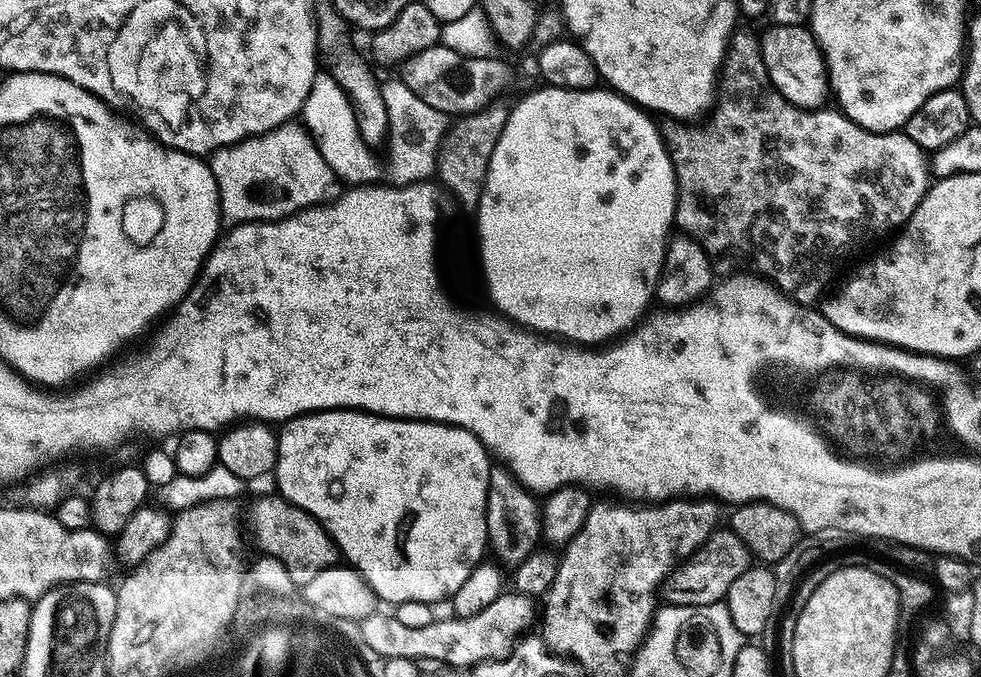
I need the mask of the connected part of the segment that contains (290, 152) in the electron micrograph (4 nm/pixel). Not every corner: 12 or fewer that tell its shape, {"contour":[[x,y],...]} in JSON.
{"contour":[[308,129],[219,148],[221,217],[282,220],[338,192]]}

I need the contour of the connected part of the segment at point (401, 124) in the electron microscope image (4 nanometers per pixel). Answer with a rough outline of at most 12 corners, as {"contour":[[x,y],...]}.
{"contour":[[398,79],[386,137],[397,185],[436,172],[449,117]]}

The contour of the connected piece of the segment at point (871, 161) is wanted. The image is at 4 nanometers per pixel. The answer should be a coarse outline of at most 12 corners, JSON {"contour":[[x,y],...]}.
{"contour":[[733,31],[710,112],[740,180],[674,224],[812,306],[904,227],[925,149],[770,82]]}

